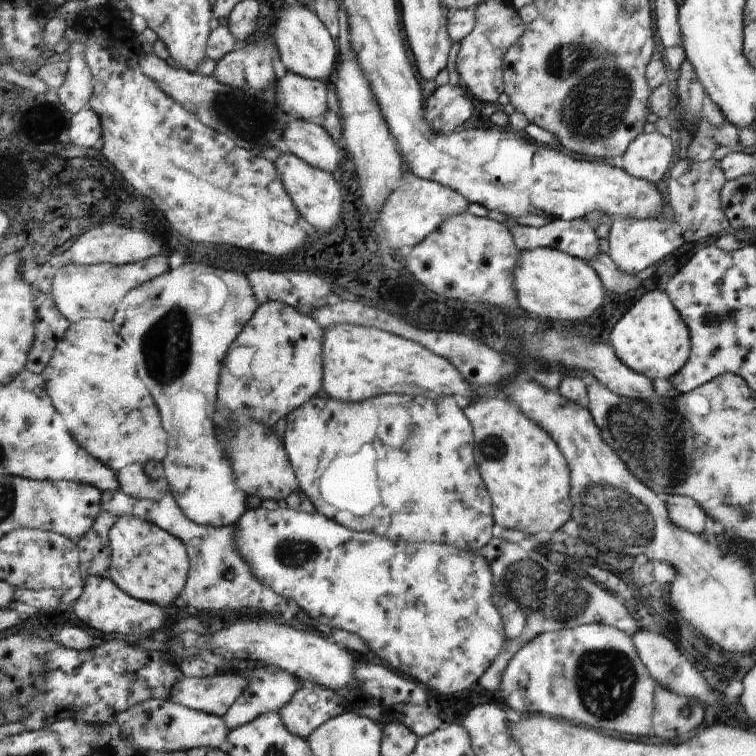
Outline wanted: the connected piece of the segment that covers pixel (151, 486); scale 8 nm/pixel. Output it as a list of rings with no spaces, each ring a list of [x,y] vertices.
[[[140,463],[131,464],[124,467],[117,474],[119,489],[128,496],[137,499],[160,500],[170,492],[170,487],[166,478],[161,480],[150,480]]]

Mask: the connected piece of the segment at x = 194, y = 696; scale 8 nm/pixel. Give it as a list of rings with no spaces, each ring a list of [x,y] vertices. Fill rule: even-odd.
[[[238,673],[183,677],[166,693],[166,697],[196,711],[223,717],[248,685],[246,674]]]

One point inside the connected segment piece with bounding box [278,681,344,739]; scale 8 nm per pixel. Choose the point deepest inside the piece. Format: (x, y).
(312, 706)

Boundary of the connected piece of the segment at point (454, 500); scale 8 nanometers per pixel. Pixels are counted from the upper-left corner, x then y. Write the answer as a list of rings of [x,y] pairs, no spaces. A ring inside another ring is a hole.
[[[393,392],[357,403],[315,396],[286,415],[284,446],[299,488],[310,499],[315,510],[347,529],[380,532],[382,537],[404,542],[456,544],[460,550],[482,550],[492,538],[492,528],[488,528],[494,524],[492,501],[473,457],[472,425],[452,396],[432,400],[422,395],[413,397]],[[380,406],[402,406],[410,414],[412,428],[400,448],[392,448],[378,438],[382,418],[378,410]]]

